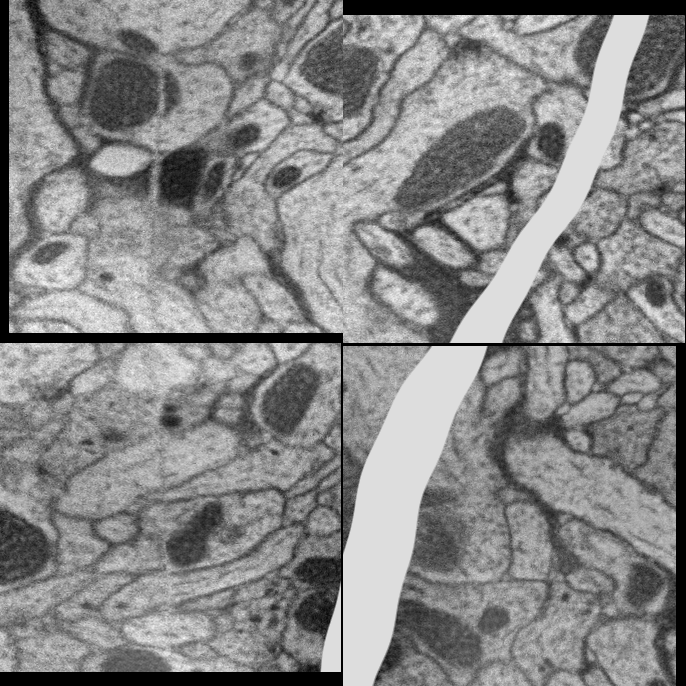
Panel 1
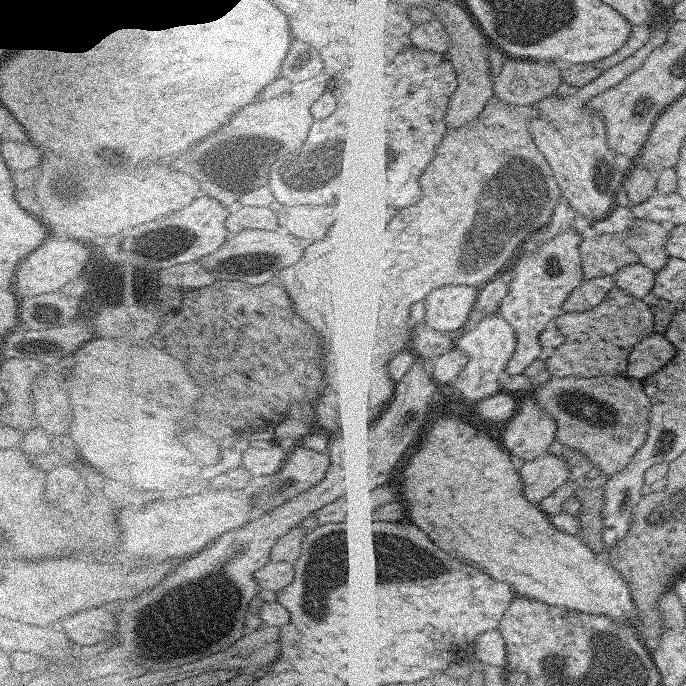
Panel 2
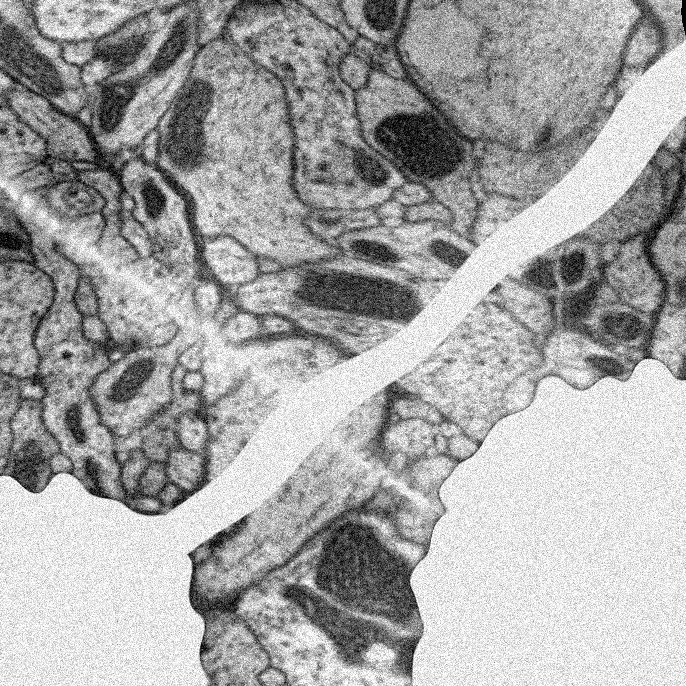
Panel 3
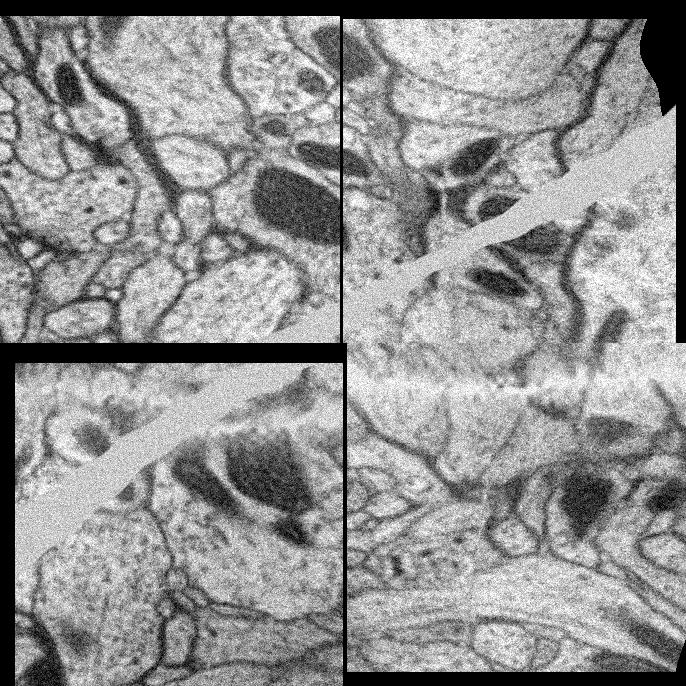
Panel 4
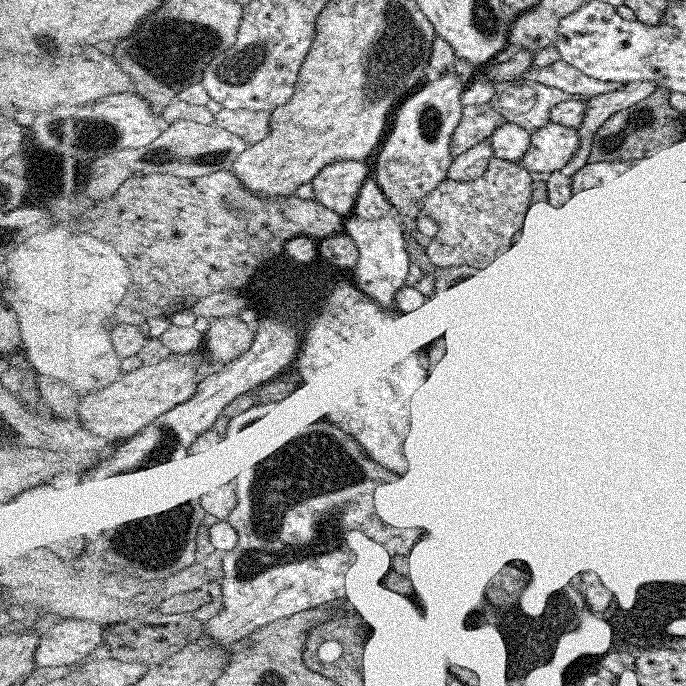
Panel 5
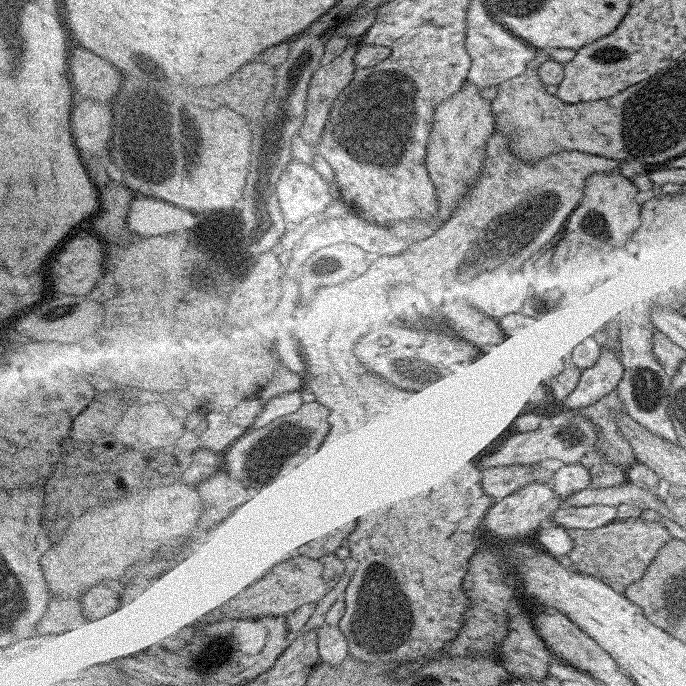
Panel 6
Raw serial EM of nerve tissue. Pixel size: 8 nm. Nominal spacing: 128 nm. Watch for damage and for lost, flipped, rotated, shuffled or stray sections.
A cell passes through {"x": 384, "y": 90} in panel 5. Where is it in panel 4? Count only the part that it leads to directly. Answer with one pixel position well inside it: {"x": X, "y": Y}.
{"x": 157, "y": 46}

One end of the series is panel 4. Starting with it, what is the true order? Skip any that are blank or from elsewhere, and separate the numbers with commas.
4, 3, 5, 2, 1, 6

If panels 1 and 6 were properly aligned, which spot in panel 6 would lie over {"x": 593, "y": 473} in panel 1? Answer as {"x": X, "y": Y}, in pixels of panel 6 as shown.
{"x": 572, "y": 577}

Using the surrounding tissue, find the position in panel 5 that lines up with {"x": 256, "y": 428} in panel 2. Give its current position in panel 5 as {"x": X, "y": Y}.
{"x": 174, "y": 305}

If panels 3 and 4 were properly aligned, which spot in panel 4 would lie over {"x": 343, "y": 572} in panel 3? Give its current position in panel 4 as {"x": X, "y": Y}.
{"x": 247, "y": 465}

